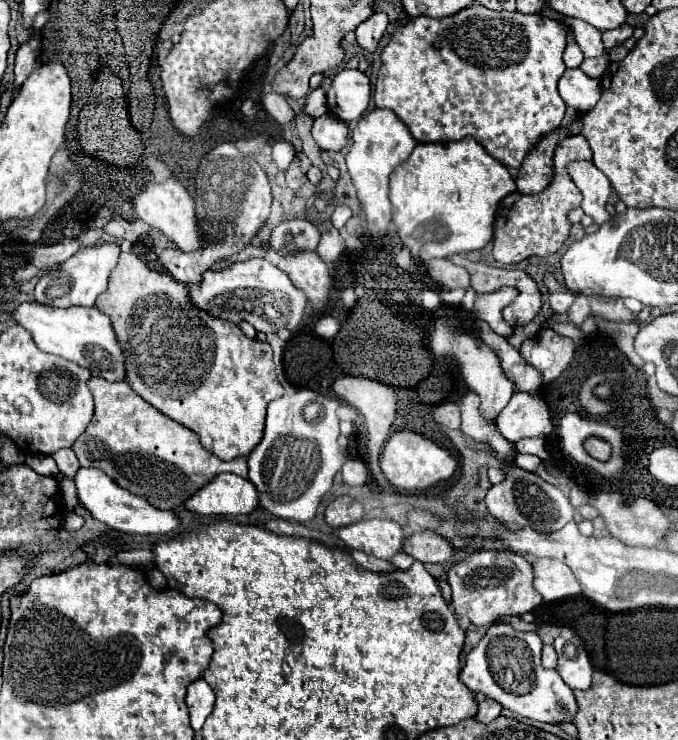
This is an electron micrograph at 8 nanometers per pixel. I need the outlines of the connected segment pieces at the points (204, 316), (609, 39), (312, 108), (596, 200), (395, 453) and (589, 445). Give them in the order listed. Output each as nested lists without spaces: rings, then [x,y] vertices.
[[[122,252],[116,270],[110,274],[108,290],[98,296],[96,308],[110,316],[122,354],[126,356],[126,382],[156,410],[178,424],[198,432],[202,446],[222,460],[248,456],[264,436],[266,406],[284,394],[272,364],[268,342],[248,338],[234,322],[218,320],[206,310],[190,304],[186,284],[152,270],[136,254]]]
[[[622,24],[622,26],[618,26],[616,30],[609,30],[602,33],[602,41],[605,43],[606,53],[620,45],[626,40],[626,38],[630,38],[632,36],[632,26],[628,26],[628,24]]]
[[[318,88],[318,90],[314,90],[314,92],[310,92],[308,94],[308,100],[306,100],[306,112],[308,114],[312,114],[314,118],[318,118],[318,116],[322,116],[322,114],[328,114],[328,106],[326,106],[326,94]]]
[[[572,162],[570,176],[584,194],[582,200],[584,214],[588,214],[596,224],[610,222],[612,216],[606,212],[606,204],[612,192],[610,180],[592,162]]]
[[[404,430],[404,432],[394,432],[386,442],[380,456],[380,468],[392,486],[422,493],[426,488],[452,478],[452,474],[456,472],[456,458],[450,452],[436,446],[434,442],[422,438],[420,434]]]
[[[588,438],[584,442],[584,448],[596,460],[608,460],[610,458],[610,444],[604,442],[604,440],[600,440],[600,438]]]

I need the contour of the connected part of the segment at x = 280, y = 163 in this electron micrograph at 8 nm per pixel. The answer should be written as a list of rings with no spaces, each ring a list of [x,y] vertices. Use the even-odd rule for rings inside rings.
[[[280,142],[280,144],[274,144],[274,148],[272,148],[272,160],[280,172],[288,170],[290,162],[294,160],[294,154],[296,152],[290,142]]]

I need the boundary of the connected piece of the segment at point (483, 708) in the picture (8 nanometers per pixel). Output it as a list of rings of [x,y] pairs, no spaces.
[[[482,700],[478,702],[478,714],[474,716],[476,722],[482,722],[482,724],[490,724],[494,718],[498,718],[502,712],[502,706],[496,702],[496,700]]]

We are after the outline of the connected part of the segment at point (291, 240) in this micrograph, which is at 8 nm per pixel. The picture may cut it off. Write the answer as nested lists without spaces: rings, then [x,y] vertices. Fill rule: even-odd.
[[[288,218],[270,232],[268,240],[266,236],[264,238],[258,236],[256,242],[268,242],[272,248],[276,248],[276,252],[280,252],[282,246],[288,246],[286,250],[290,252],[292,250],[314,250],[320,242],[320,232],[306,218]]]

